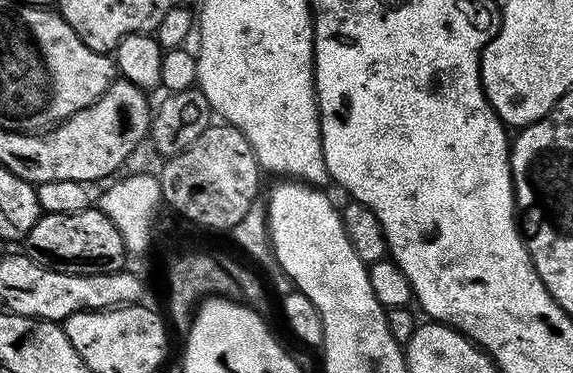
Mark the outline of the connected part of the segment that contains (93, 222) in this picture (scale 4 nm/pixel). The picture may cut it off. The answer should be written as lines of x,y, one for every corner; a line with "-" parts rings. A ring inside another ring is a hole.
96,206
79,213
45,213
35,221
23,240
29,258
52,271
90,275
122,270
121,255
126,254
125,242
115,225

